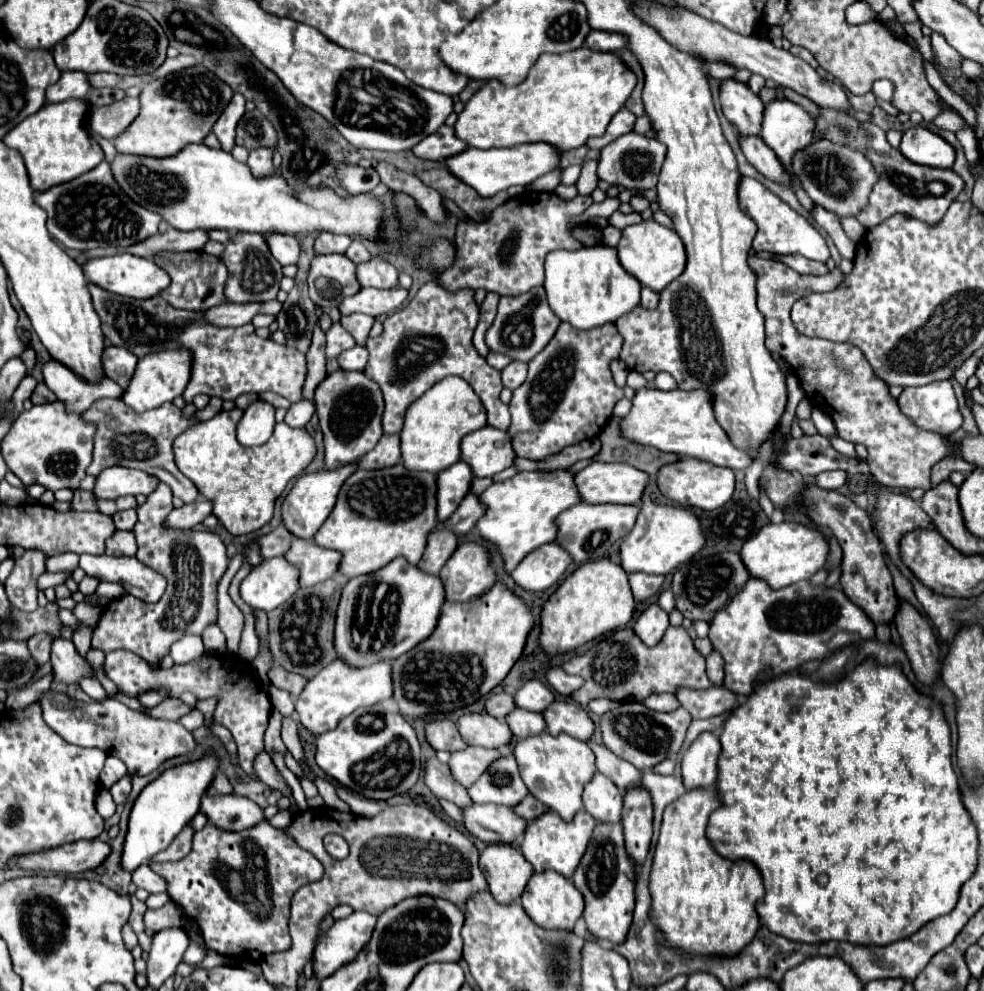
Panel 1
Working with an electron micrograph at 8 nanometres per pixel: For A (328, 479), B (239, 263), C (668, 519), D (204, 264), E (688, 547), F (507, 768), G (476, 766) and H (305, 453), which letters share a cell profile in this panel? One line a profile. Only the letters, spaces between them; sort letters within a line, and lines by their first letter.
A
B
C E
D
F
G
H

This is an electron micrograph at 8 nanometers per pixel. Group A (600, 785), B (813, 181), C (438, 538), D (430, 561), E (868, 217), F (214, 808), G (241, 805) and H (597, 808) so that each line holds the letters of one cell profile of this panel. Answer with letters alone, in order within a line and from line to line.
A H
B
C D
E
F G

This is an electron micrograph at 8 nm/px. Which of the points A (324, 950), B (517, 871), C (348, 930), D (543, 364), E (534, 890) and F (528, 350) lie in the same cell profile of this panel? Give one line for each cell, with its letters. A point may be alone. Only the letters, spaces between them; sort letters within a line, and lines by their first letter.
A C
B
D
E
F

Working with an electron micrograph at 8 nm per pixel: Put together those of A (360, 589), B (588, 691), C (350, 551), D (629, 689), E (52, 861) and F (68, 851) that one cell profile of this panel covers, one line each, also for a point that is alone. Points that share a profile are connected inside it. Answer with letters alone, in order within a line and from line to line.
A
B D
C
E F

